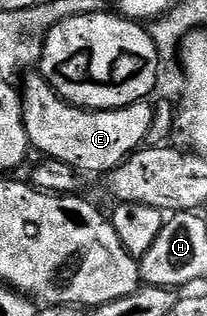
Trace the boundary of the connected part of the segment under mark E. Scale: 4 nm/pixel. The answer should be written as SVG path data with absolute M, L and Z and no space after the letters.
M33 72L33 75L26 80L25 90L20 91L20 98L23 124L26 126L30 147L34 151L38 150L46 159L72 166L78 172L86 170L89 174L108 175L109 171L114 170L116 166L126 162L134 152L142 149L146 145L145 137L153 130L152 101L136 102L114 110L83 110L60 98L56 90L49 85L49 81L37 72Z

